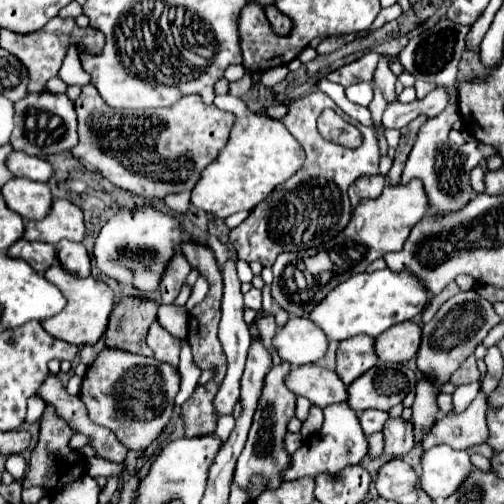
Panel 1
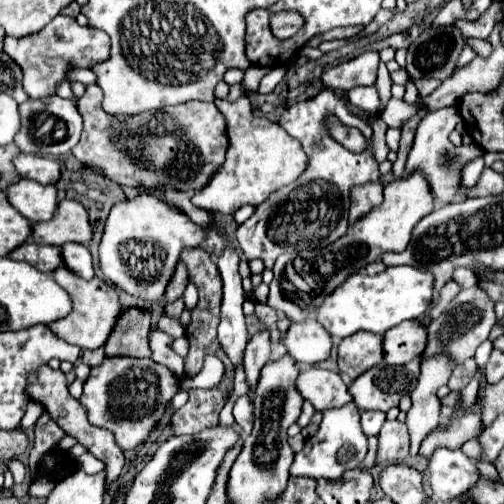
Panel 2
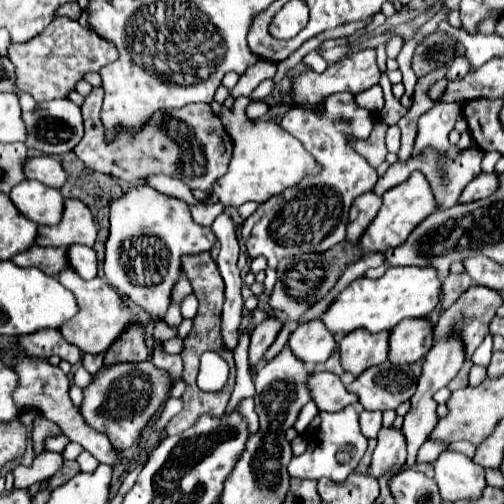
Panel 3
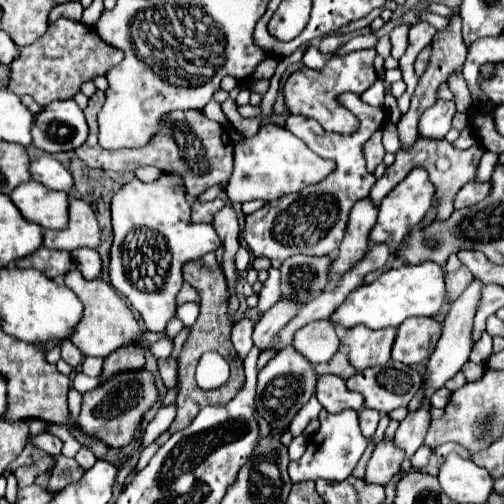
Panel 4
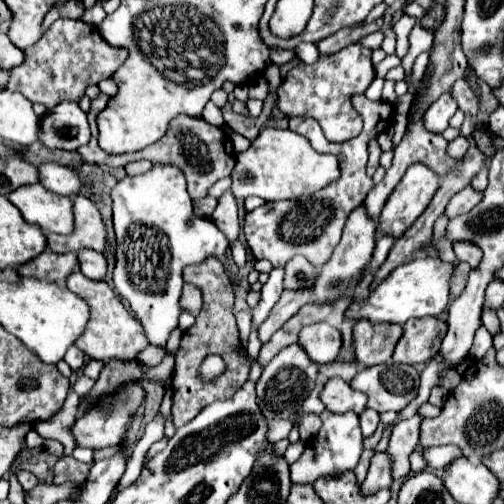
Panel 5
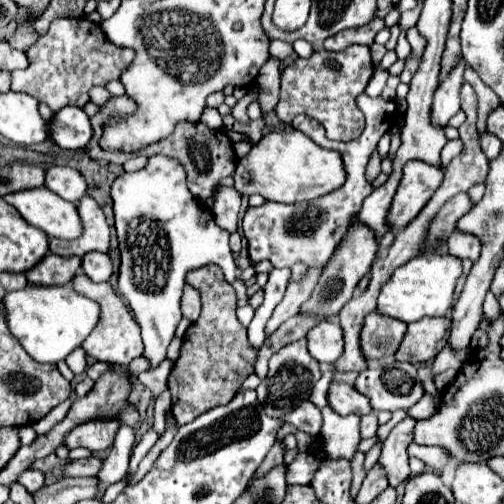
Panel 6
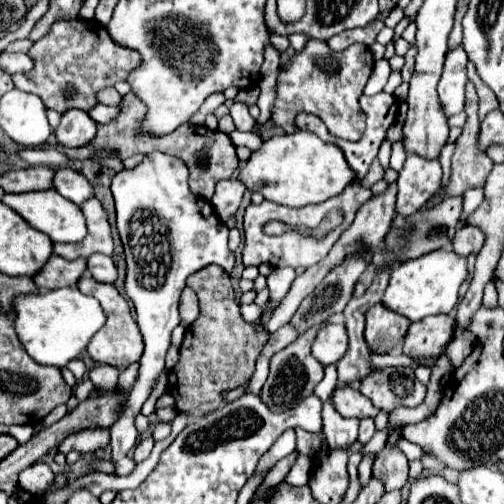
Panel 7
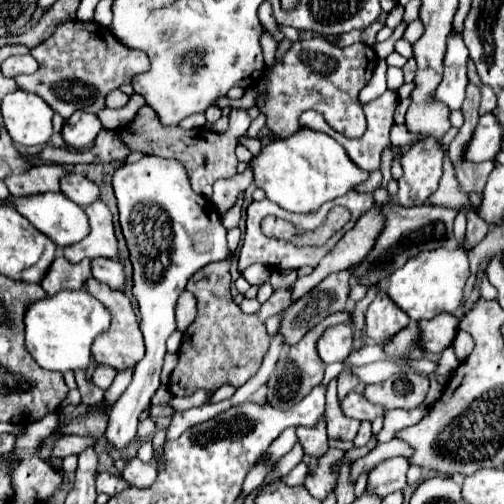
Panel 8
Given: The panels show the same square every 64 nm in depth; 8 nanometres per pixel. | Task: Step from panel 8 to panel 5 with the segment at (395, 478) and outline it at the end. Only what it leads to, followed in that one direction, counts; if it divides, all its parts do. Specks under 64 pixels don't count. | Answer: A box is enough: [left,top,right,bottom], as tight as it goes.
[388,414,422,478]

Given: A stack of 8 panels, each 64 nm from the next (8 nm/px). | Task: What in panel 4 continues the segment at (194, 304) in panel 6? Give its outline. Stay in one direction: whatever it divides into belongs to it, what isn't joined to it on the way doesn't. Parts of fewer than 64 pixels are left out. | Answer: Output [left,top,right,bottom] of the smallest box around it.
[176,282,198,306]

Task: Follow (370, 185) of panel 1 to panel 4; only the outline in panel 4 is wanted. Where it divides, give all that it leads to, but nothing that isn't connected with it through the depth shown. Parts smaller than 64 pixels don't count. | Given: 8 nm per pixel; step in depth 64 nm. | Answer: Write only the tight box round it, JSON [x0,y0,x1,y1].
[330,198,378,288]

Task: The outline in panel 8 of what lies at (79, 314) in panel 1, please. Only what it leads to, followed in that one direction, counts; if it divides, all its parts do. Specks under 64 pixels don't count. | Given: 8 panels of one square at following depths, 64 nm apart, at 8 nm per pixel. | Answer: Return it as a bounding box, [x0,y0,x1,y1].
[84,278,144,370]

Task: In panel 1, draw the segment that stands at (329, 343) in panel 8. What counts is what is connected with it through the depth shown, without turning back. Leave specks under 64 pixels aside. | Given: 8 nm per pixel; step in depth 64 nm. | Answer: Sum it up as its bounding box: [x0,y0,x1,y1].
[272,318,328,366]

